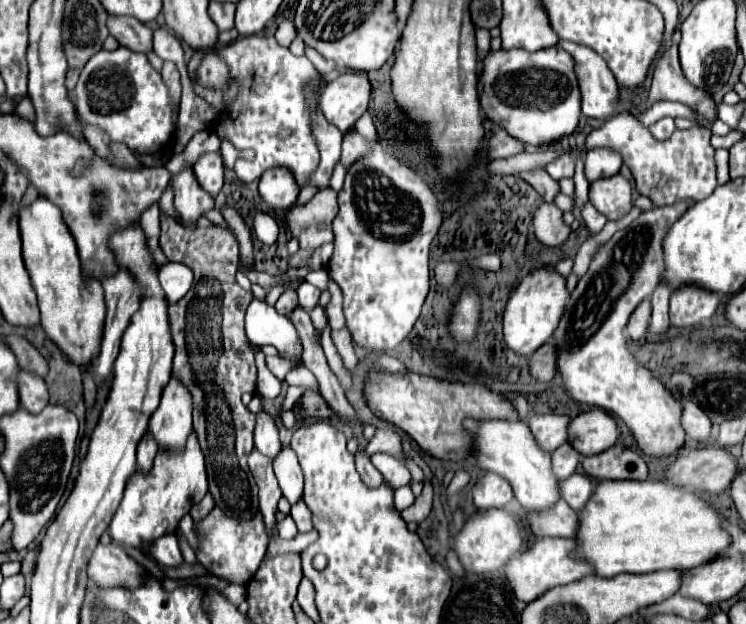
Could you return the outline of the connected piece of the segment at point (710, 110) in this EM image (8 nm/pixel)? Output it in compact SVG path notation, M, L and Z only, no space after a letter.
M674 42L654 64L652 88L646 102L656 102L656 100L682 102L698 110L708 120L716 120L714 100L708 94L700 94L698 90L694 90L694 86L690 86L690 82L686 82L678 62L678 46Z

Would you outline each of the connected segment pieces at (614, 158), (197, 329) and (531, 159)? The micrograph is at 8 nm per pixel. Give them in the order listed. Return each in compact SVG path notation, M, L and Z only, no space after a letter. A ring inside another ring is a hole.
M592 148L586 152L586 178L590 182L618 174L620 166L622 156L610 148Z
M220 226L204 230L162 230L160 232L160 248L170 262L182 262L194 270L194 288L192 292L170 306L170 328L174 334L176 356L172 376L178 378L194 398L194 432L198 436L202 454L206 458L206 472L210 494L216 506L228 516L236 520L254 520L258 514L258 484L250 472L248 456L252 452L252 432L256 426L256 416L242 404L242 394L256 392L256 348L248 340L244 330L244 314L254 300L250 292L238 286L234 274L238 270L238 242L232 232L222 230ZM222 396L224 406L214 406L212 400Z
M536 152L536 154L518 154L506 160L494 160L486 166L488 174L518 174L522 170L532 170L532 168L544 168L552 158L560 156L562 152Z

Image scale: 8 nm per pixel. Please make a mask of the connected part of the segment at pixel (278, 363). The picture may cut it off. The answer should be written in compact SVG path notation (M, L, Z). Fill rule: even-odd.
M266 356L266 364L270 368L270 372L278 378L278 380L284 380L286 374L296 368L296 360L286 360L282 356Z

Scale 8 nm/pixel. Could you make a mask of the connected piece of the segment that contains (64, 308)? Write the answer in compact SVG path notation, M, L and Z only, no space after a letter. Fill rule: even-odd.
M38 196L30 206L20 208L20 234L24 264L38 296L44 332L70 356L70 362L90 366L90 358L102 340L102 322L106 316L104 292L96 278L84 274L74 236L62 218L62 210L48 198Z

